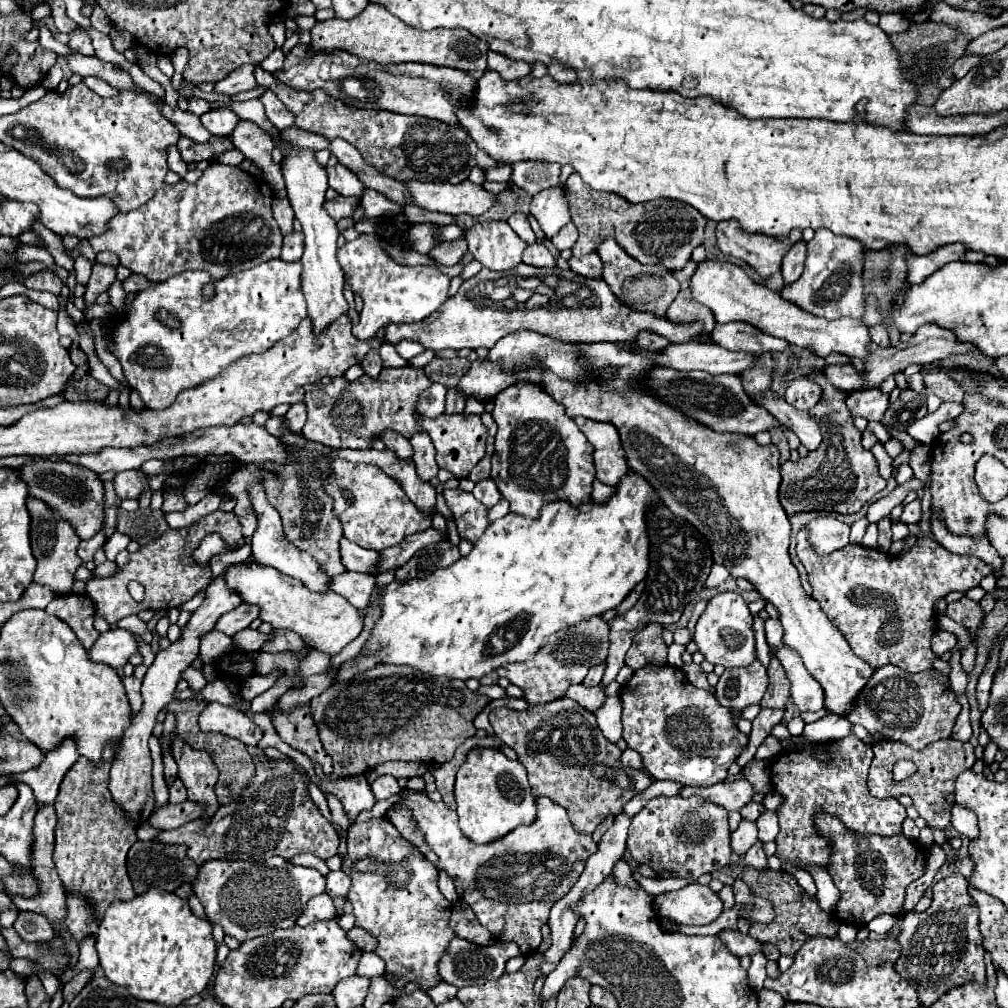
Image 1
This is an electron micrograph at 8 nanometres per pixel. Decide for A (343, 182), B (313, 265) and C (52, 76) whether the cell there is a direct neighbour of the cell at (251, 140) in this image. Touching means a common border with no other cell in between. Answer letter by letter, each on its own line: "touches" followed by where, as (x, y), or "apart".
A: apart
B: touches (282, 176)
C: apart

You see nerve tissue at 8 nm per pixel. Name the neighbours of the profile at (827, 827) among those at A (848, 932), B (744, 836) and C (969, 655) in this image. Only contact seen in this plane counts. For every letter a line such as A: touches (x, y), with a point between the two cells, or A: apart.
A: touches (850, 924)
B: apart
C: apart

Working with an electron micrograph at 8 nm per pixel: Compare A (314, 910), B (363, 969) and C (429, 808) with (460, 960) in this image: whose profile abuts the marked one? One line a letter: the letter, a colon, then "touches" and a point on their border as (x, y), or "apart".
A: apart
B: apart
C: touches (511, 942)

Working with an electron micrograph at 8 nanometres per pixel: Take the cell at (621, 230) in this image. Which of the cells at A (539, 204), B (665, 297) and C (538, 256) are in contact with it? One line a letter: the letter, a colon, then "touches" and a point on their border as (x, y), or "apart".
A: touches (567, 203)
B: touches (632, 256)
C: apart

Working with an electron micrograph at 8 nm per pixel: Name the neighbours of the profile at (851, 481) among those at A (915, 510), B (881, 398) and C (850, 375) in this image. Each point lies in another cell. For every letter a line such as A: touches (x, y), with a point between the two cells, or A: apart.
A: apart
B: touches (847, 406)
C: touches (833, 383)

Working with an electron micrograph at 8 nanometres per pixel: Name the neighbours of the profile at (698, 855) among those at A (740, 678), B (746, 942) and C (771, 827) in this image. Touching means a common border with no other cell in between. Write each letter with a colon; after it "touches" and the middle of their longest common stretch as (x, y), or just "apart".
A: apart
B: apart
C: apart

